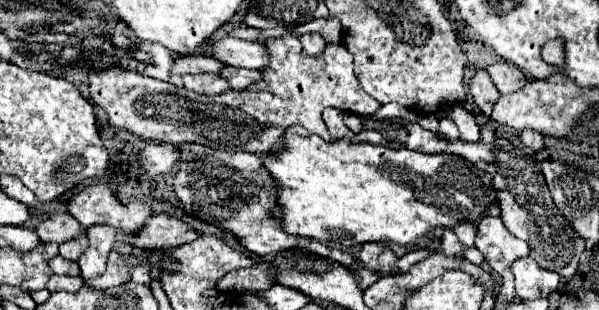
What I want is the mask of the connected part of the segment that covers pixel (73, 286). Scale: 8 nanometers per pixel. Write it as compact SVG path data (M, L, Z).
M53 274L53 278L49 278L49 282L47 282L49 292L57 292L57 290L77 292L81 286L83 286L81 276L57 276L57 274Z

